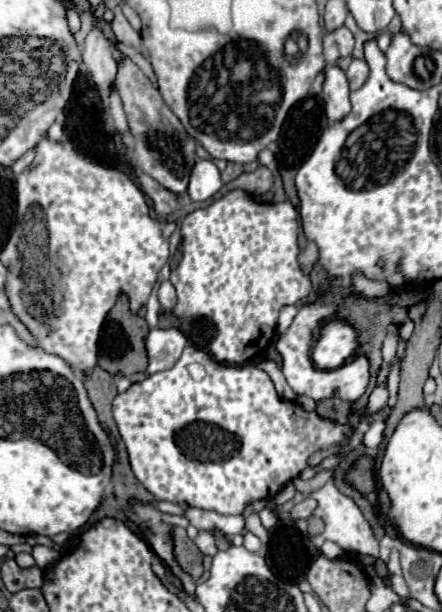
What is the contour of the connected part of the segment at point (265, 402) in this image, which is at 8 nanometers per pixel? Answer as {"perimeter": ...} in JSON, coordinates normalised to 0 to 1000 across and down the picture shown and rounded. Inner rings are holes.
{"perimeter":[[[421,565],[407,588],[371,605],[371,608],[353,608],[348,614],[335,614],[330,621],[321,624],[308,624],[299,627],[285,641],[267,644],[253,657],[253,673],[258,673],[258,686],[271,699],[271,709],[276,709],[276,719],[285,722],[285,732],[290,732],[290,745],[294,745],[294,758],[299,758],[299,768],[308,775],[308,781],[330,794],[330,801],[339,801],[348,807],[348,814],[357,817],[380,817],[380,820],[394,820],[394,824],[421,824],[421,827],[443,827],[443,830],[457,830],[457,833],[489,833],[498,840],[548,840],[552,830],[575,820],[575,817],[602,817],[602,814],[620,814],[624,804],[647,791],[656,788],[661,781],[670,781],[688,765],[692,765],[692,752],[697,745],[706,745],[706,739],[724,735],[724,732],[742,732],[751,725],[769,725],[783,709],[787,709],[787,696],[769,696],[769,693],[756,693],[751,686],[733,686],[724,683],[715,673],[692,673],[679,660],[670,657],[652,657],[652,654],[638,654],[624,637],[620,637],[620,627],[611,621],[611,614],[570,598],[570,595],[557,595],[557,598],[525,598],[525,595],[493,595],[475,578],[466,578],[462,572],[448,572],[439,565]]]}

